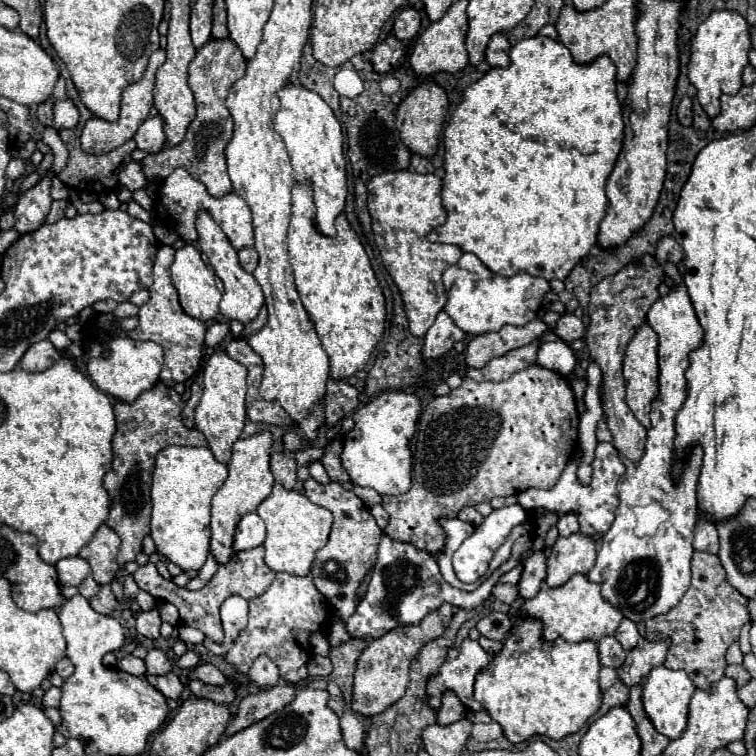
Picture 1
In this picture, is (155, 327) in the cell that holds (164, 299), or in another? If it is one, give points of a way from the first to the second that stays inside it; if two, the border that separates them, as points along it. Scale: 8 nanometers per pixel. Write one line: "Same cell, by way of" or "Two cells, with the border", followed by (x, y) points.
Same cell, by way of (162, 314)

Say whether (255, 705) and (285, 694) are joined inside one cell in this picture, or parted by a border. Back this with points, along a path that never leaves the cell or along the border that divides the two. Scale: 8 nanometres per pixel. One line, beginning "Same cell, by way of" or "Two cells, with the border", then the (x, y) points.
Same cell, by way of (270, 696)

